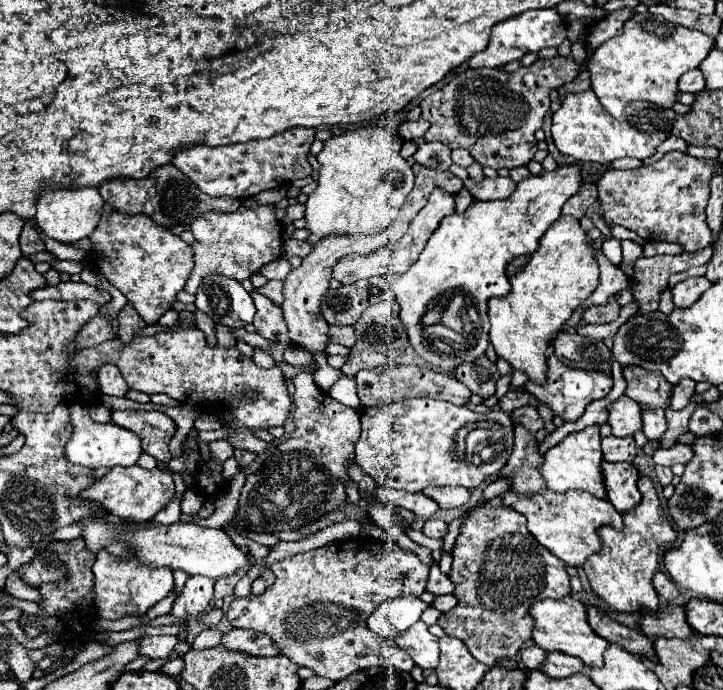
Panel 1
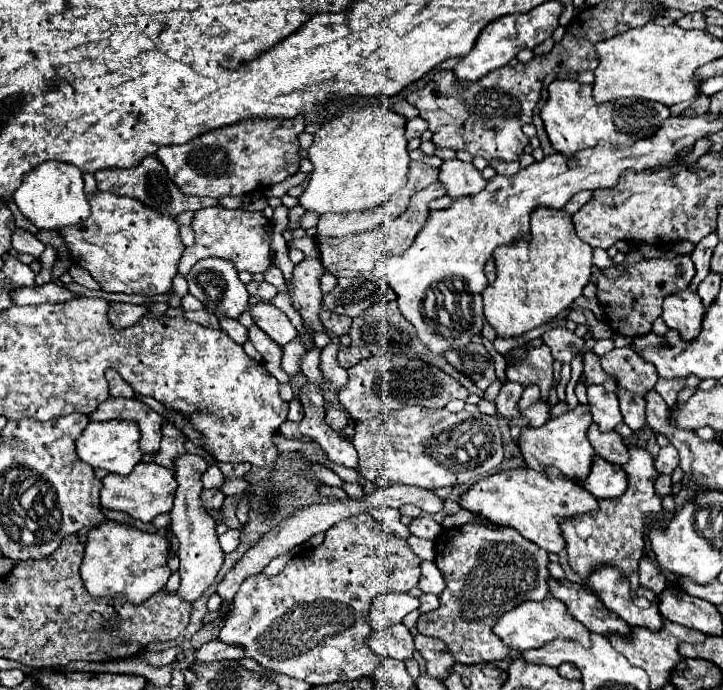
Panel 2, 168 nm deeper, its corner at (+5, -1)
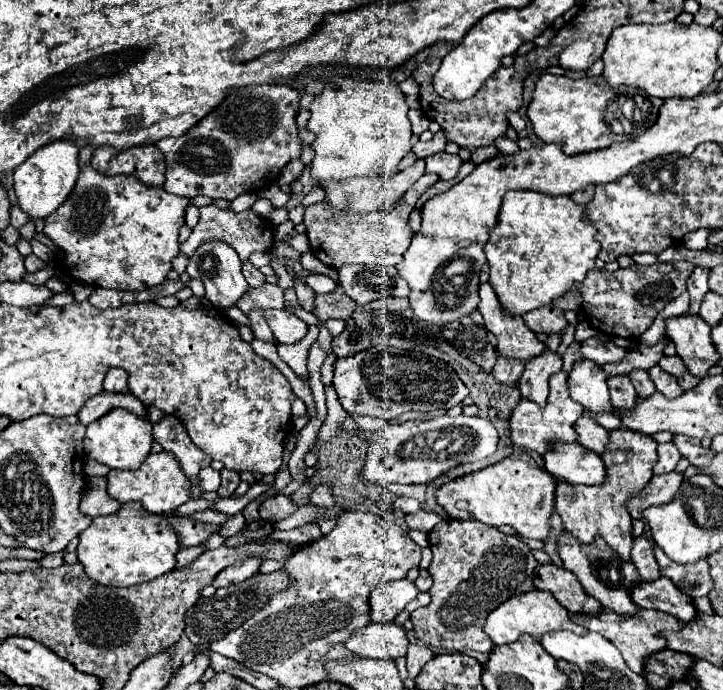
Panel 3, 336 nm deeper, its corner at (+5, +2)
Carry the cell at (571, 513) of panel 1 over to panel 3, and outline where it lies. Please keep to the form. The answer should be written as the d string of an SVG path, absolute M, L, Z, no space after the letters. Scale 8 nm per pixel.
M514 452L504 460L454 478L436 490L436 502L450 518L478 520L488 526L508 524L518 530L522 538L546 540L550 530L550 514L554 508L554 492L558 480L546 470L540 470L532 456Z

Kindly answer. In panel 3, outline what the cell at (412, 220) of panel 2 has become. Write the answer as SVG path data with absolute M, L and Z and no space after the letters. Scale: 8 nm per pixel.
M424 174L408 192L404 192L402 200L412 200L412 206L404 202L398 206L392 206L390 210L376 210L368 214L354 214L354 212L334 212L334 208L328 208L328 202L318 202L306 206L304 224L306 224L306 236L310 240L312 254L320 258L330 268L342 268L344 264L364 264L364 266L396 266L402 260L402 254L408 250L408 244L412 240L412 232L408 228L408 214L414 210L416 200L434 184L438 182L438 176Z

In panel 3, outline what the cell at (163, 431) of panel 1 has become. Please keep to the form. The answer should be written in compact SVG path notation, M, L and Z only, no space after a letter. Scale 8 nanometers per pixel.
M100 392L96 396L92 396L78 412L78 420L88 426L90 422L98 420L100 416L104 416L106 412L114 410L114 408L126 408L130 410L132 414L136 416L142 416L146 418L146 406L136 398L132 396L130 392L126 394L114 394L114 392Z

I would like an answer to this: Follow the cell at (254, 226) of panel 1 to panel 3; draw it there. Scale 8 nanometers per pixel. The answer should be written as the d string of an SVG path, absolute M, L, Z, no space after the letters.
M204 206L200 208L200 222L192 228L192 234L190 238L180 246L180 252L186 254L186 256L192 256L196 252L196 248L202 244L202 242L208 242L208 240L222 240L222 242L228 242L240 256L240 260L248 260L248 256L252 252L266 252L272 242L274 242L274 234L272 234L272 228L268 226L266 220L262 220L260 216L256 216L252 210L248 212L240 212L240 214L234 214L232 210L220 210L216 206Z

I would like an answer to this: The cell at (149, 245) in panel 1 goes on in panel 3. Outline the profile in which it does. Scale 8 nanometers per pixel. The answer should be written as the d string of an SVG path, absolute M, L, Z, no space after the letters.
M90 164L80 168L76 188L68 202L64 202L48 220L44 220L44 234L64 252L64 264L74 280L82 280L90 286L114 288L124 292L146 290L166 280L172 270L172 260L180 252L178 230L184 226L184 214L190 198L180 198L138 182L134 176L104 176Z

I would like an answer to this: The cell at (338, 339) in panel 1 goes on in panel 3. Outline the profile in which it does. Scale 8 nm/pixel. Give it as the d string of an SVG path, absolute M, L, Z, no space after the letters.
M340 284L332 294L316 294L314 304L316 304L314 316L318 320L330 320L330 318L348 320L356 308L356 302L352 302L350 296L344 294Z

